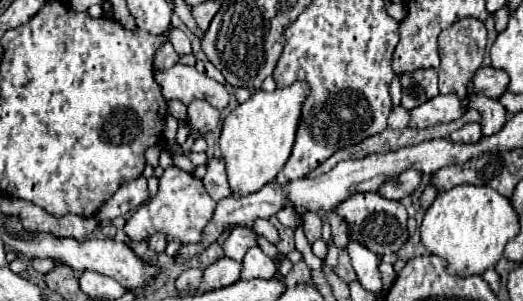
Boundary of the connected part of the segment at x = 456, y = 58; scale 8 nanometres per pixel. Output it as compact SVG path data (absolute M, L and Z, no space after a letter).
M463 18L439 34L439 56L441 56L439 90L441 94L455 92L459 98L467 98L467 82L471 82L471 78L475 76L475 70L479 70L483 64L485 44L487 44L485 26L481 20L475 20L475 18Z

